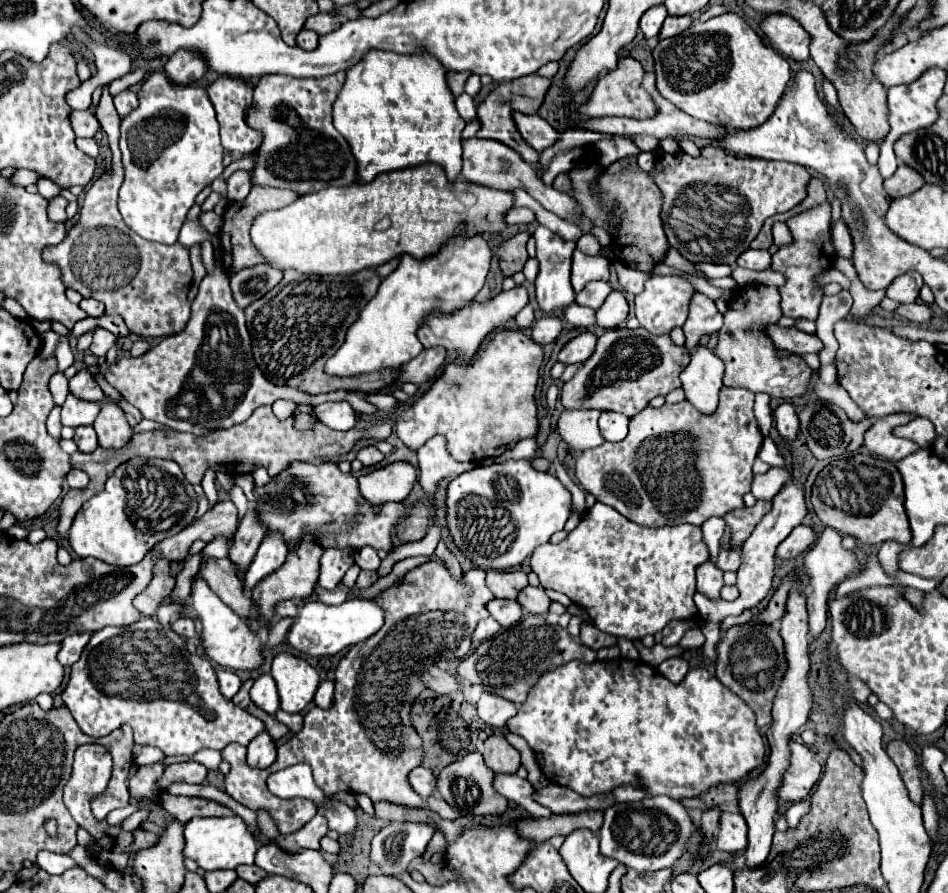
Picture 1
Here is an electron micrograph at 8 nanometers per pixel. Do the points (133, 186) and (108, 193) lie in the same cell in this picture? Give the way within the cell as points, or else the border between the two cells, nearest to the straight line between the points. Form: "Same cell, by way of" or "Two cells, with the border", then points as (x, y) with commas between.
Two cells, with the border (121, 133), (120, 151), (122, 151), (124, 180), (119, 190), (117, 206), (128, 228), (136, 233), (140, 239), (144, 238), (146, 240)

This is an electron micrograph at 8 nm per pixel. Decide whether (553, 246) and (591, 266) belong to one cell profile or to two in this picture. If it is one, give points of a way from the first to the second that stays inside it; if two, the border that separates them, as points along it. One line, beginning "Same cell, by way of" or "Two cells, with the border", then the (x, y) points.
Two cells, with the border (576, 248), (574, 249), (571, 262), (571, 284), (574, 288), (574, 291), (577, 294)

